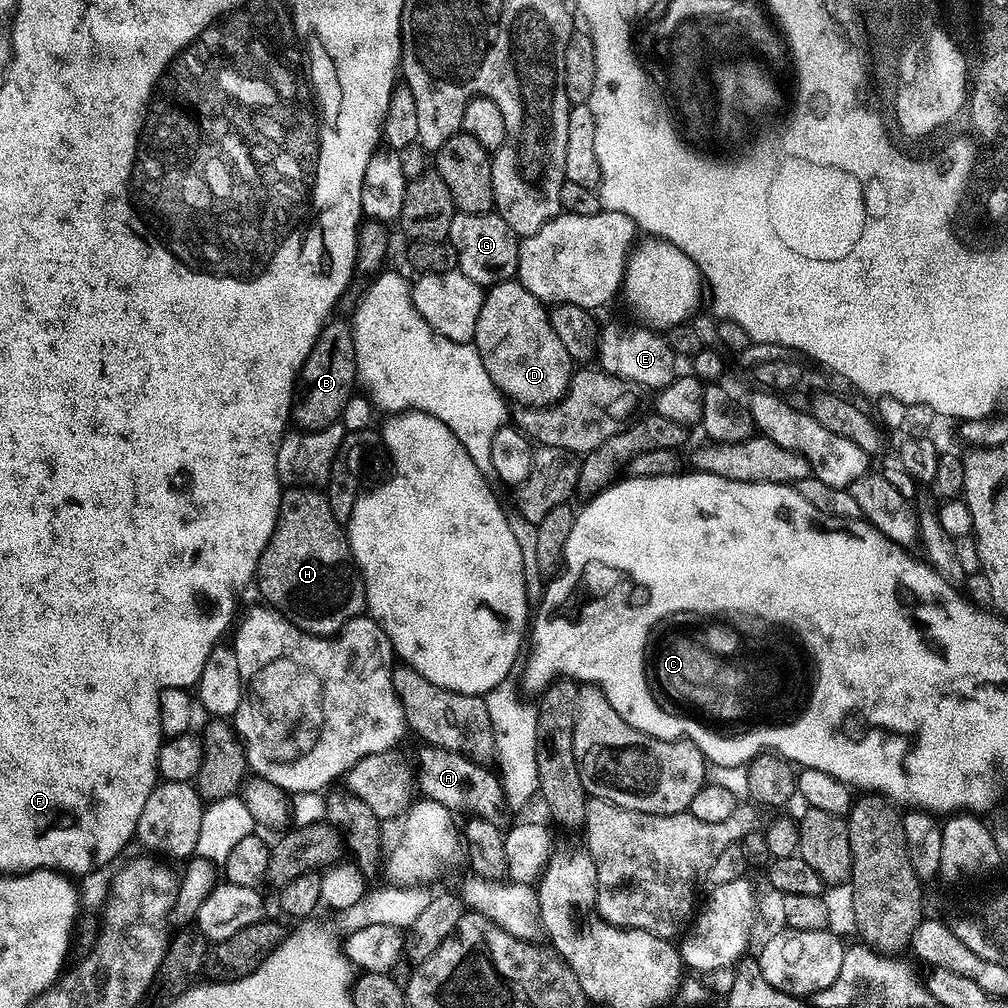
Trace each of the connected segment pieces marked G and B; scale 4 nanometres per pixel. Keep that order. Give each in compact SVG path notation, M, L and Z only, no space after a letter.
M495 211L482 214L457 212L450 222L447 241L454 246L456 268L475 284L491 286L516 276L520 240Z
M329 319L324 329L318 334L306 362L300 367L300 374L294 389L295 399L292 402L290 420L297 429L305 432L317 432L326 426L337 423L343 414L343 408L349 399L354 396L354 390L358 381L356 378L356 355L354 354L354 338L352 337L352 326L347 319Z

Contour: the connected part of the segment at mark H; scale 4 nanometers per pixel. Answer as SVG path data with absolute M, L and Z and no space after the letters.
M292 486L280 497L280 513L266 550L262 550L256 567L255 583L267 603L296 627L312 636L335 637L344 625L365 611L364 580L352 558L345 525L334 518L330 502L323 491L312 486Z

